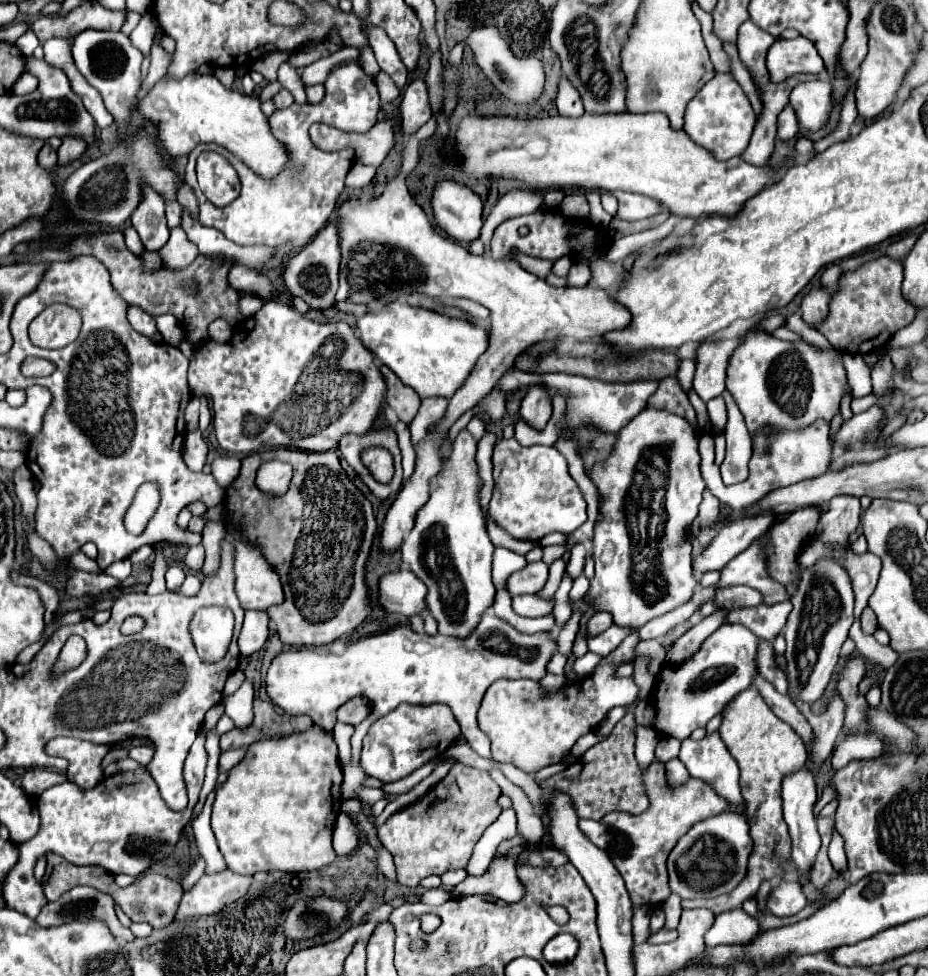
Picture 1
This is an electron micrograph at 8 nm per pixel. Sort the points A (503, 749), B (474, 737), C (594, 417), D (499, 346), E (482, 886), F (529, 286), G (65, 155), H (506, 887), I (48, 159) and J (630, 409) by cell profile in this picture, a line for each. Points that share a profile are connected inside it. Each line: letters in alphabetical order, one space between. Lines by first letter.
A
B
C J
D F
E H
G
I

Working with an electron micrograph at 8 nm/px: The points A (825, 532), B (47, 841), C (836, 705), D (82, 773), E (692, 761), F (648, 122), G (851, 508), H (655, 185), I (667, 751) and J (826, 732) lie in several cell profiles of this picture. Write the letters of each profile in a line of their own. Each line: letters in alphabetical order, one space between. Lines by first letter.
A G
B
C J
D
E
F H
I

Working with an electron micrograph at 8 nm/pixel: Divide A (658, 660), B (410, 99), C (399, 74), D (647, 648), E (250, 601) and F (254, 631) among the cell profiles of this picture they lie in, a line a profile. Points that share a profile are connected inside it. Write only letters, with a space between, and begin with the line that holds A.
A D
B
C
E
F

